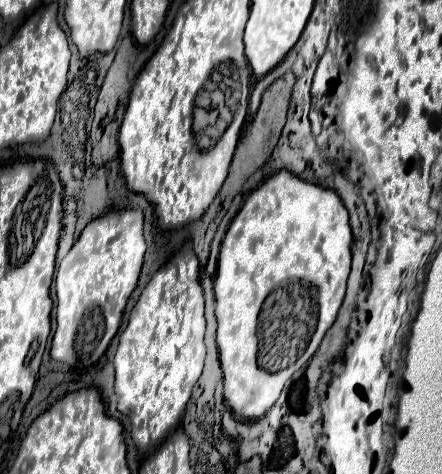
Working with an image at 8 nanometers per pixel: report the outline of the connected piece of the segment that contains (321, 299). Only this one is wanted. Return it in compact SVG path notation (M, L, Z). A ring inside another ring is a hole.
M289 170L273 174L257 190L253 190L239 214L233 218L219 254L215 278L215 316L219 322L217 346L223 368L225 400L237 414L235 418L261 418L277 402L285 382L319 348L325 332L335 322L341 302L345 298L347 278L351 270L351 242L353 236L349 226L349 212L343 206L339 194L335 190L299 180ZM269 292L275 296L275 302L261 320L259 314L265 306L265 298Z

